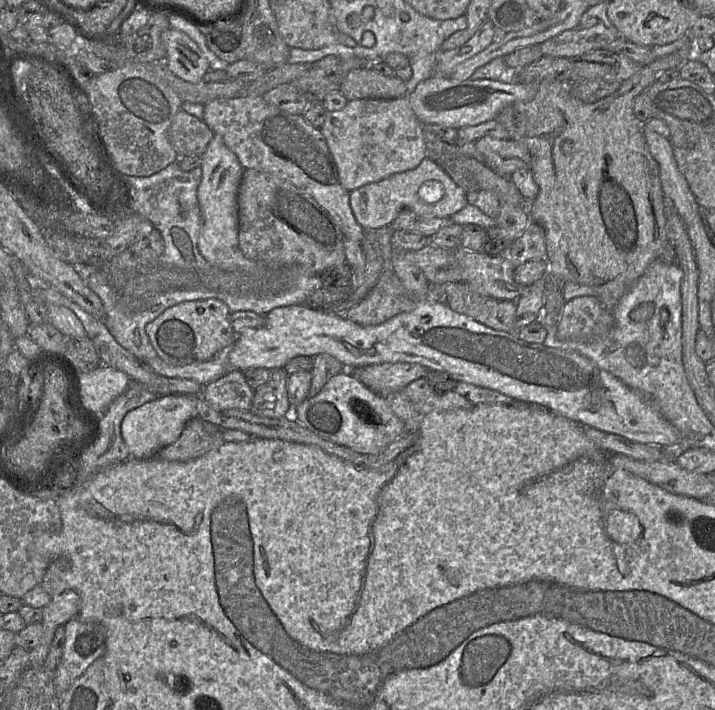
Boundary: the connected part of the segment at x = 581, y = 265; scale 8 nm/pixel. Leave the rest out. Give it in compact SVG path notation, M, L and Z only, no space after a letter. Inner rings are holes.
M691 39L691 42L680 50L657 58L650 64L643 65L633 76L622 82L621 87L614 93L594 103L584 103L574 98L570 93L571 83L551 79L542 80L536 84L537 94L533 100L517 101L513 105L504 108L495 118L508 131L510 139L524 144L530 152L530 169L539 187L539 192L534 200L528 202L527 210L531 220L537 222L545 231L548 272L562 278L565 282L574 282L592 287L596 291L596 297L609 310L618 303L626 290L639 279L647 267L658 259L664 246L668 243L665 217L666 198L660 182L659 166L649 151L643 134L643 126L634 115L633 102L639 94L657 81L662 72L678 70L694 56L694 53L695 44L694 40Z

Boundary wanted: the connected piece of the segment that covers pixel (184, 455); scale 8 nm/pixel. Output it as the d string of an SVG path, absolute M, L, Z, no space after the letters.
M194 417L185 424L179 438L161 449L154 457L167 461L188 462L217 449L224 442L221 429L215 433L208 432L203 425L203 420L199 417Z

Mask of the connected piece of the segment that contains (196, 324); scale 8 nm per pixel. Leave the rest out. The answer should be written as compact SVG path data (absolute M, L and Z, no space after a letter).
M218 299L185 301L167 308L145 329L157 355L173 366L184 366L211 359L221 349L230 346L236 334L230 324L229 307Z

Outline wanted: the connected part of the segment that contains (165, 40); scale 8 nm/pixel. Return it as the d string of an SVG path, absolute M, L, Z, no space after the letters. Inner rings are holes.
M169 28L162 32L161 41L166 49L165 63L178 78L197 83L209 71L207 58L187 34Z

